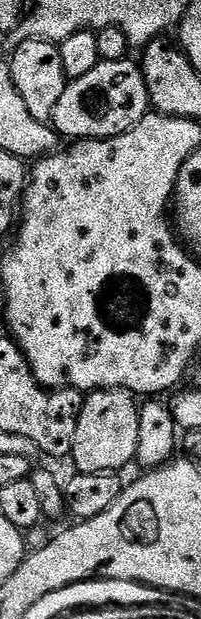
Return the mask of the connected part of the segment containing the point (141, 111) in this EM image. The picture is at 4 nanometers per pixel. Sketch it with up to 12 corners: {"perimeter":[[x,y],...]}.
{"perimeter":[[137,60],[67,84],[52,128],[115,137],[151,112]]}

